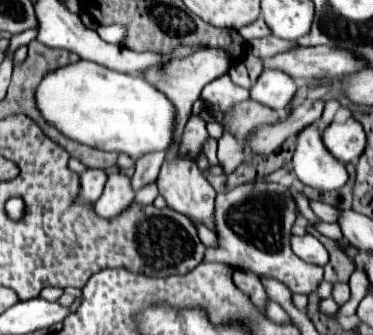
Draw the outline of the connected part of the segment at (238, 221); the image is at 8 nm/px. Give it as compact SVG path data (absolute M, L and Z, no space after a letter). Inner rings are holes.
M279 183L239 185L233 191L217 193L215 199L215 231L217 245L207 247L203 261L225 263L233 269L251 271L257 277L277 279L289 287L291 293L311 295L323 281L323 267L305 263L291 251L291 227L295 223L297 207L291 189Z

